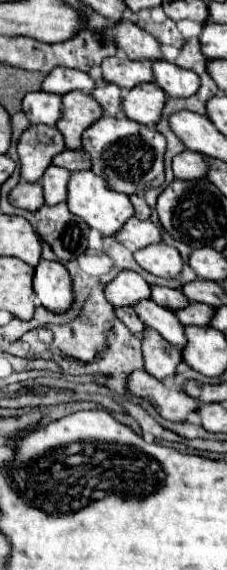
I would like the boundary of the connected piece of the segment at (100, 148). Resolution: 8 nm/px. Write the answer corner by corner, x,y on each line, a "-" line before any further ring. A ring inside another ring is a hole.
104,115
84,131
84,149
92,157
92,171
106,179
106,183
124,195
144,195
150,187
164,183
164,153
166,137
156,127
138,125
128,117
-
140,131
140,137
138,137

